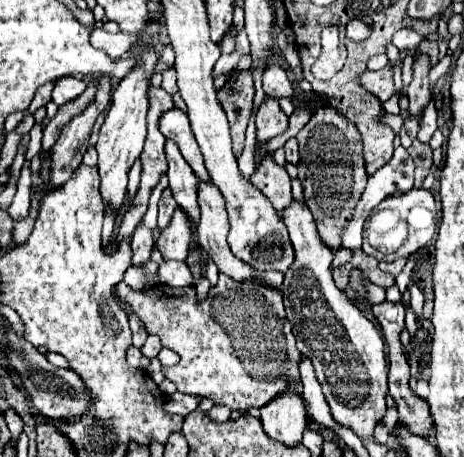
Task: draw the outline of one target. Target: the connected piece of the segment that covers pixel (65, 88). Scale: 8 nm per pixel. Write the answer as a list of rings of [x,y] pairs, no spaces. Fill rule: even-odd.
[[[71,76],[59,78],[55,82],[55,88],[53,88],[53,102],[61,106],[69,100],[75,100],[75,96],[79,96],[83,90],[85,90],[83,80],[77,80],[77,78],[71,78]]]

